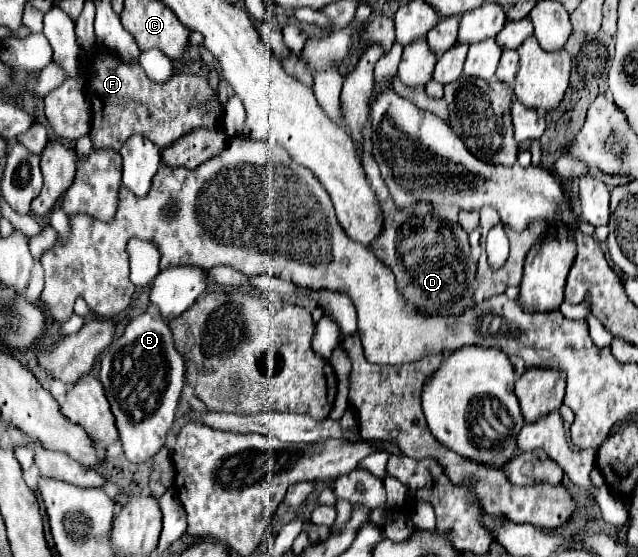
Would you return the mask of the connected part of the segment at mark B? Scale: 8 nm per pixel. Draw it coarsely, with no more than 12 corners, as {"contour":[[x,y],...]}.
{"contour":[[133,318],[99,378],[125,456],[165,446],[185,386],[169,320]]}

